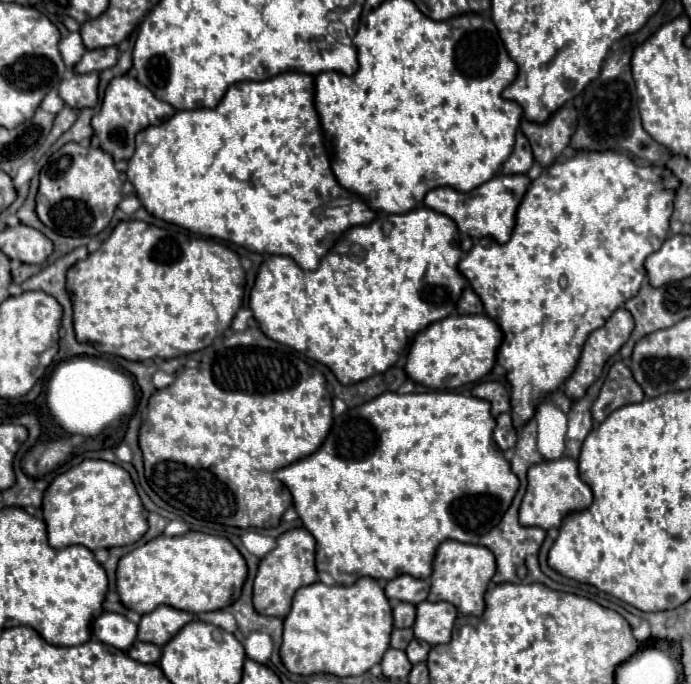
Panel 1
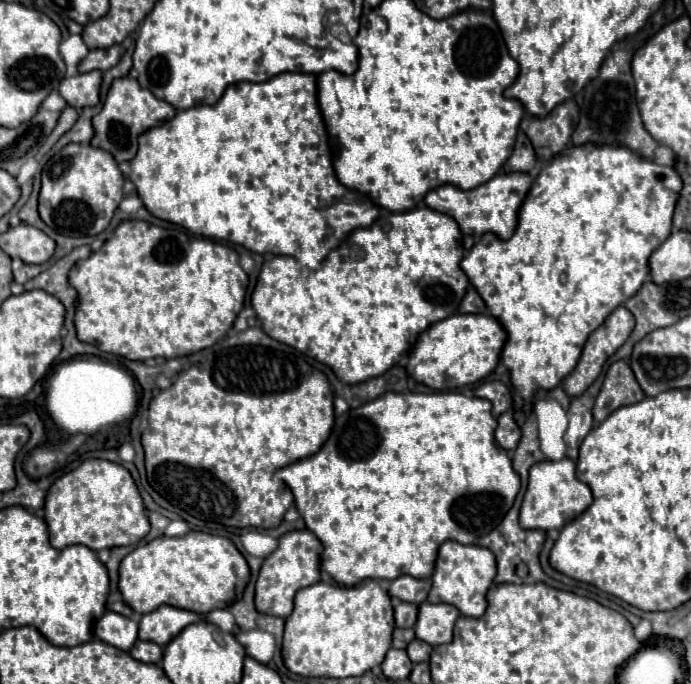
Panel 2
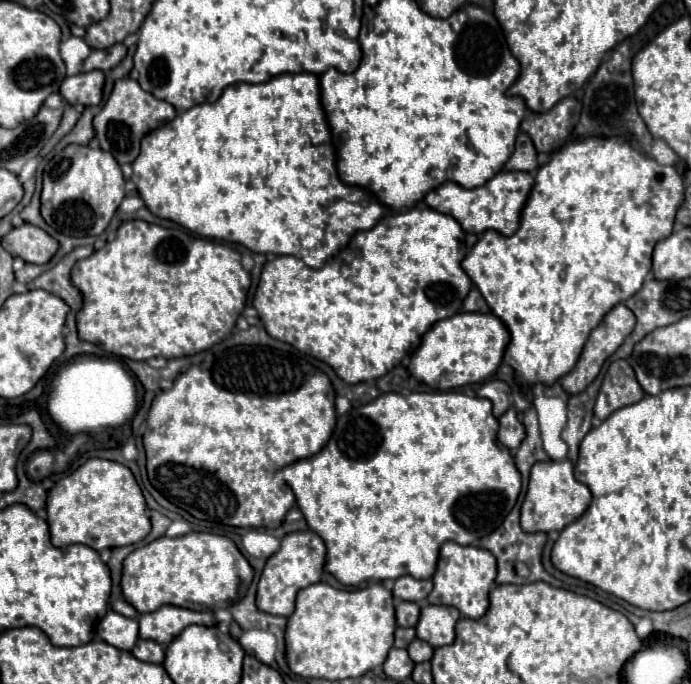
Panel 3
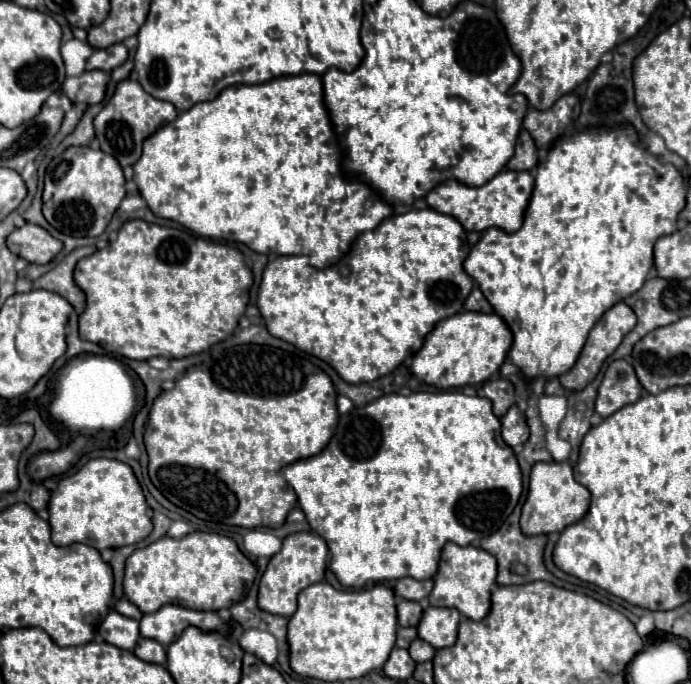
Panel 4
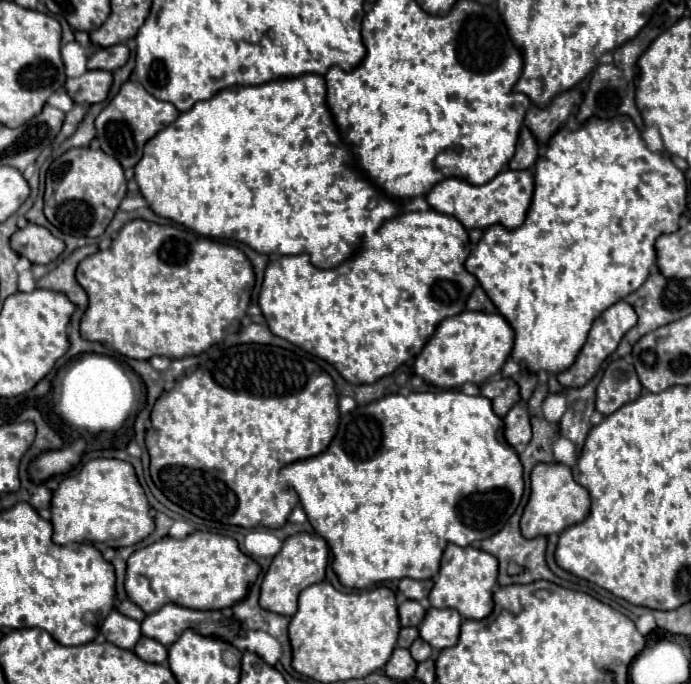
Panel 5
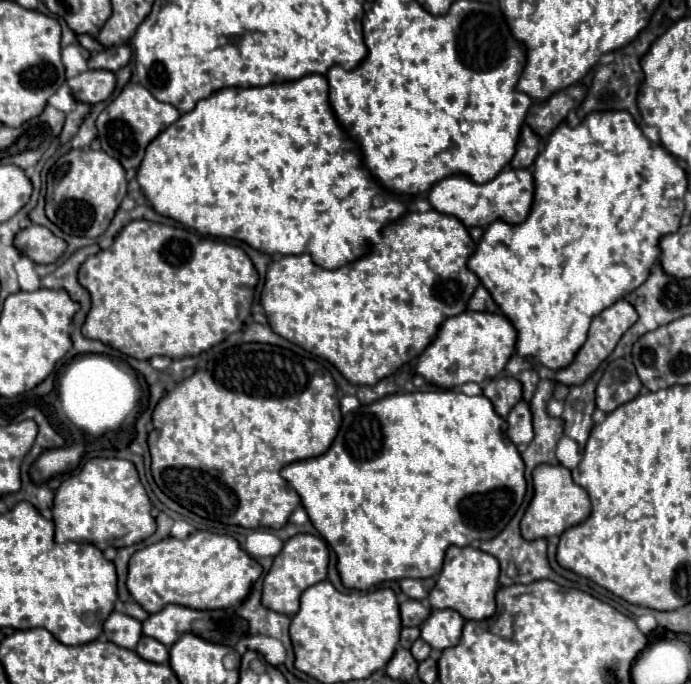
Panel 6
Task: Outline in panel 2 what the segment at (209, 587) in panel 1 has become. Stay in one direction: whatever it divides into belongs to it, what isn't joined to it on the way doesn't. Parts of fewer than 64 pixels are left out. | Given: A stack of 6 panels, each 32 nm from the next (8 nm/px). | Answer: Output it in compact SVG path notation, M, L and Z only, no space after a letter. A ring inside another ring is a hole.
M188 532L180 538L160 536L132 550L120 564L120 592L124 602L138 614L148 614L162 604L198 614L228 608L238 600L250 580L250 566L230 538L206 532Z

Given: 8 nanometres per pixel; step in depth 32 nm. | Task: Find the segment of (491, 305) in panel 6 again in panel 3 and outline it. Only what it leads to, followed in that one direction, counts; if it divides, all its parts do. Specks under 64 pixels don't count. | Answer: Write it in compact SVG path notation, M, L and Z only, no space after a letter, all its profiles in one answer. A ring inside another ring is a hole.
M472 286L470 294L466 296L466 300L462 304L462 310L466 310L466 312L490 312L484 296L480 294L480 290L476 286Z

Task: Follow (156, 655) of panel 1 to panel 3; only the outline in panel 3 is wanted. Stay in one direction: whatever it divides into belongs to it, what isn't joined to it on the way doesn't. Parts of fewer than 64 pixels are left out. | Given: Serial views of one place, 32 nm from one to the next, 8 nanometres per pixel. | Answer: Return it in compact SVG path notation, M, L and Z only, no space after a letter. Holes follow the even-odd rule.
M138 640L132 654L142 660L142 662L152 662L152 664L162 664L164 662L164 650L160 644L156 644L154 640Z

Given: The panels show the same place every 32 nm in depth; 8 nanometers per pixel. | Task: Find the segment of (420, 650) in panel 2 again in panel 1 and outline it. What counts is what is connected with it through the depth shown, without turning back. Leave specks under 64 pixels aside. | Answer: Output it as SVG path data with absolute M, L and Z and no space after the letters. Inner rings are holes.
M414 638L414 640L408 644L408 648L406 648L408 660L410 660L412 664L426 662L426 658L428 658L428 652L430 652L430 646L428 646L426 642L422 642L422 640L416 640L416 638Z

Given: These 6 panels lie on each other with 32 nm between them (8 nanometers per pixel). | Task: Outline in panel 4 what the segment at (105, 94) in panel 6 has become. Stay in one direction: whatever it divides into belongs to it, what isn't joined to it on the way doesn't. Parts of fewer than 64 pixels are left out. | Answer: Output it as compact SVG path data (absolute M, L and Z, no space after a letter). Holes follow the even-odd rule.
M92 70L92 72L84 72L82 76L76 76L76 78L66 78L62 90L72 100L72 104L90 106L90 104L98 104L104 100L108 82L110 82L108 72Z

